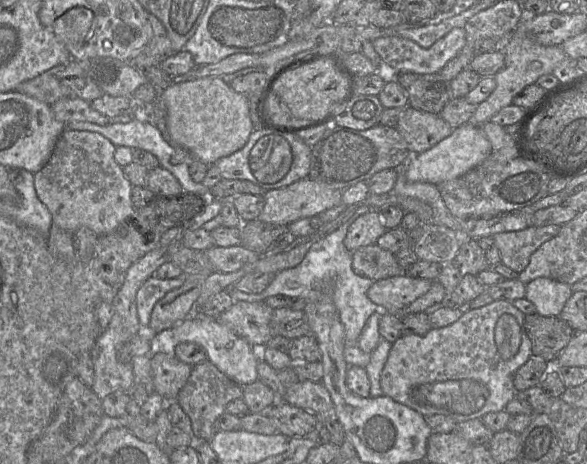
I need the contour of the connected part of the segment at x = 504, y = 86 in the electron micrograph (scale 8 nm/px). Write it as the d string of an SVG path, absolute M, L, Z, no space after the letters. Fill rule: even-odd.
M511 37L508 41L501 40L505 64L495 75L496 87L489 97L476 106L469 123L482 126L489 122L491 118L503 107L512 104L513 98L525 87L535 84L538 78L544 74L552 74L553 69L566 59L566 53L561 46L542 46L527 38Z

